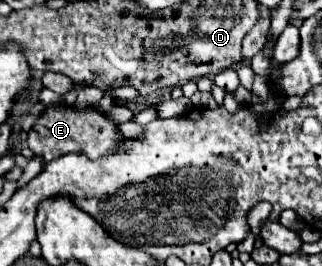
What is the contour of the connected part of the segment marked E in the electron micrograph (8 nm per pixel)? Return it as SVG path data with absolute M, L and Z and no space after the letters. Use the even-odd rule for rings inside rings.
M67 104L47 106L41 118L29 130L29 138L27 138L27 144L31 152L35 154L35 158L43 158L45 164L69 152L81 152L87 158L97 160L107 154L115 154L123 150L123 142L125 138L117 130L117 124L111 122L103 112L93 108L81 108L81 112L77 112L77 108Z

